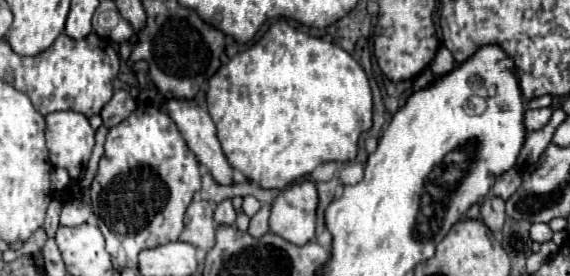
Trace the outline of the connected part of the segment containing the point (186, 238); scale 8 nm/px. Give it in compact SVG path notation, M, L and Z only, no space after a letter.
M195 198L185 212L185 228L181 234L181 242L189 242L203 252L215 246L215 206L203 198Z

